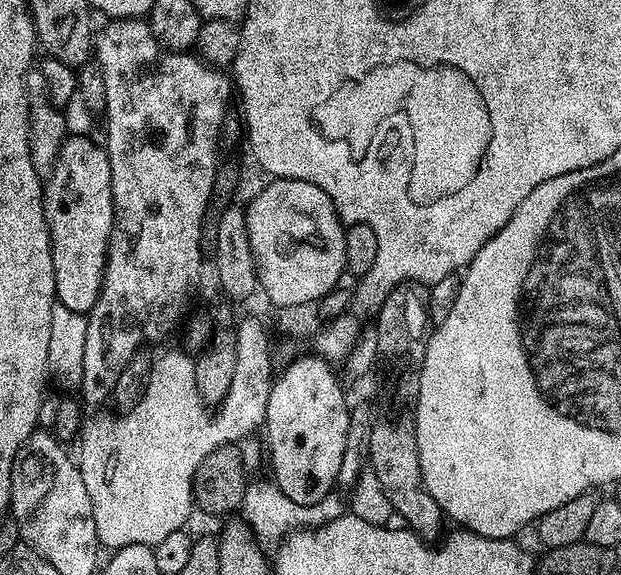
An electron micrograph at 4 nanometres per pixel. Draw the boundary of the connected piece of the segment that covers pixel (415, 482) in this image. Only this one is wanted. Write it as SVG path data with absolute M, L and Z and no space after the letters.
M386 420L383 424L375 423L371 427L368 441L368 468L380 480L380 487L388 496L388 502L391 503L397 519L402 519L403 521L399 521L409 531L427 542L437 541L443 535L444 513L441 506L432 498L432 494L428 494L422 481L420 454L416 446L414 429L409 423L397 424L394 420Z

